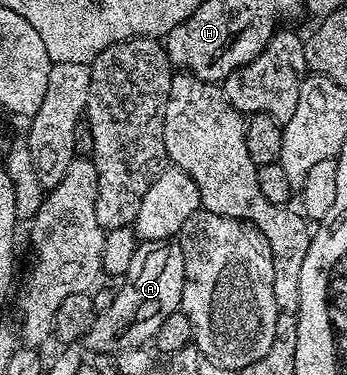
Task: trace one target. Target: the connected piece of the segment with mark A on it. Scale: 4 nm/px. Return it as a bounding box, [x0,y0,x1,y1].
[81,239,185,355]

